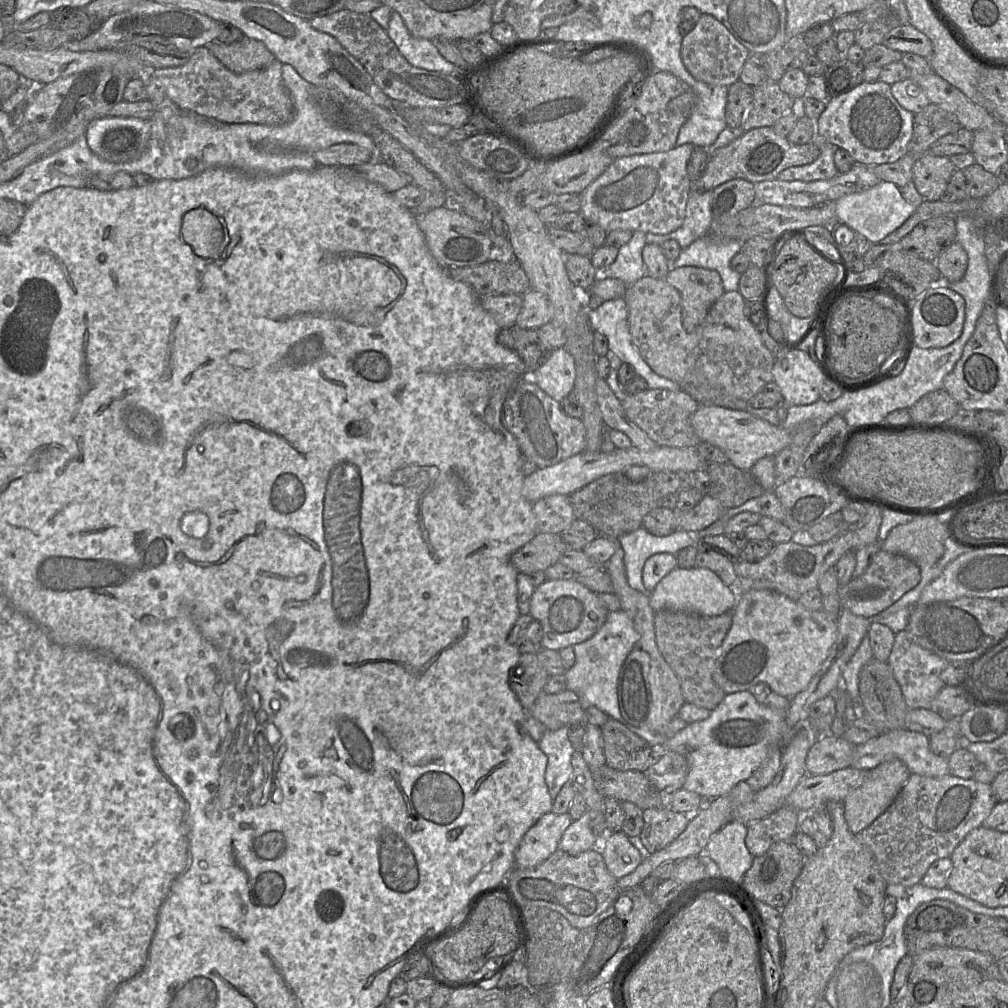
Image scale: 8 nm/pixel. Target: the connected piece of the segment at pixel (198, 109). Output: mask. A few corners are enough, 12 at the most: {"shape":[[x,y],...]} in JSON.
{"shape":[[203,46],[147,78],[222,122],[294,116],[279,60],[235,73]]}

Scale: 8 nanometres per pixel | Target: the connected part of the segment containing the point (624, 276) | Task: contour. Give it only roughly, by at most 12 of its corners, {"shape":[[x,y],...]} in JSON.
{"shape":[[635,231],[601,277],[627,287],[646,275],[646,233]]}

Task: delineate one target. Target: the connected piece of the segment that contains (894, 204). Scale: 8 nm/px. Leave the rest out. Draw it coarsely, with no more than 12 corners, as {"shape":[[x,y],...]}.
{"shape":[[880,181],[835,202],[839,222],[872,243],[916,208]]}

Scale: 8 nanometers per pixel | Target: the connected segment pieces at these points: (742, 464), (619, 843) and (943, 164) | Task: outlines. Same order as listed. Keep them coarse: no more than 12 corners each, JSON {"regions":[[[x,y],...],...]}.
{"regions":[[[700,404],[691,417],[701,442],[735,467],[790,445],[794,429],[745,410]],[[622,831],[599,840],[610,874],[632,873],[643,859]],[[915,157],[912,181],[939,200],[956,169],[949,157]]]}

